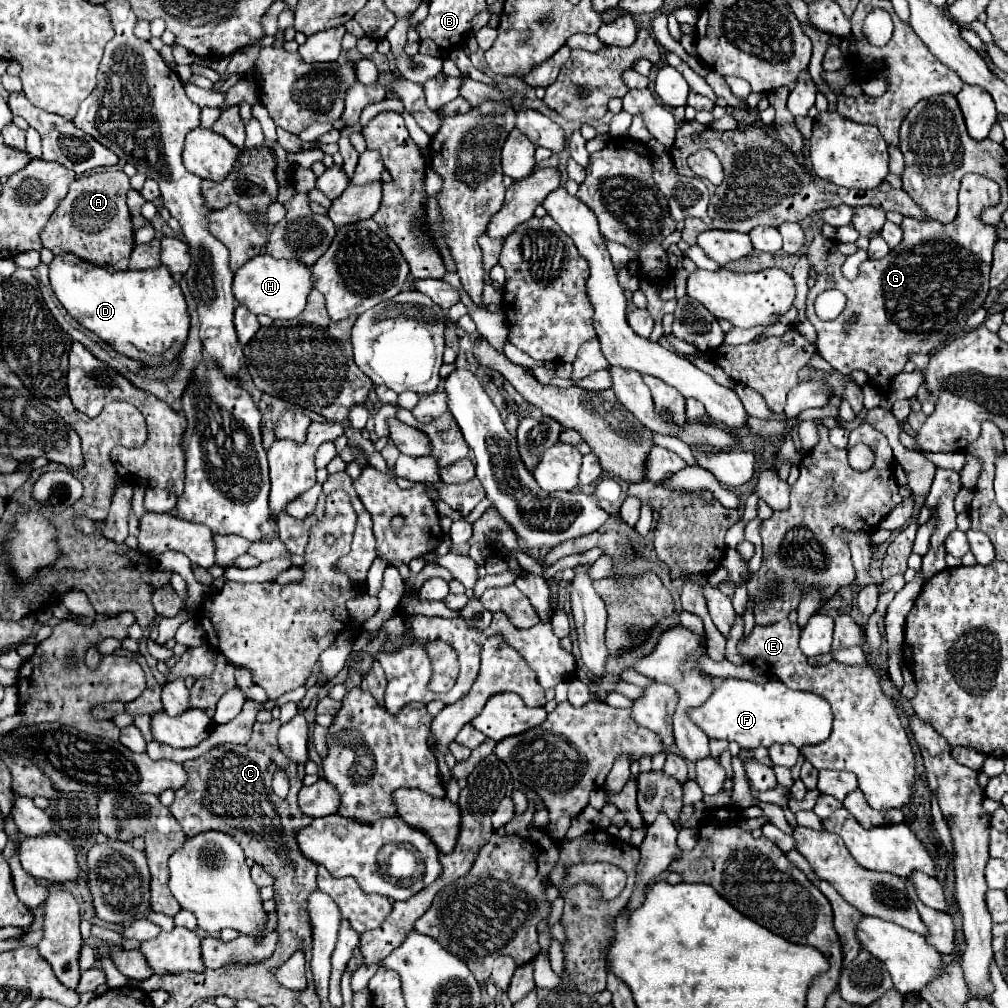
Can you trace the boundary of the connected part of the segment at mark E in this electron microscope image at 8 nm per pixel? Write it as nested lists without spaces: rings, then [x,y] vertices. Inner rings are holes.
[[[788,619],[772,625],[754,625],[752,633],[738,643],[738,653],[762,673],[780,679],[784,685],[816,693],[830,703],[834,713],[834,727],[830,737],[816,745],[804,745],[800,755],[816,769],[856,773],[858,785],[874,809],[898,809],[906,805],[910,801],[914,783],[914,753],[894,705],[880,689],[874,669],[852,667],[838,661],[812,667],[798,647],[798,637],[798,623]]]

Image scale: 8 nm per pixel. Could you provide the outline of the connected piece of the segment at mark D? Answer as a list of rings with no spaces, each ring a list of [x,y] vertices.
[[[62,253],[54,257],[54,263],[50,263],[50,285],[58,301],[70,313],[70,317],[74,317],[82,327],[94,331],[102,341],[110,343],[116,351],[124,353],[126,357],[140,359],[146,365],[162,365],[176,359],[178,347],[182,347],[182,343],[186,341],[190,327],[186,301],[166,265],[146,271],[116,271],[114,267],[86,263],[76,255]]]

